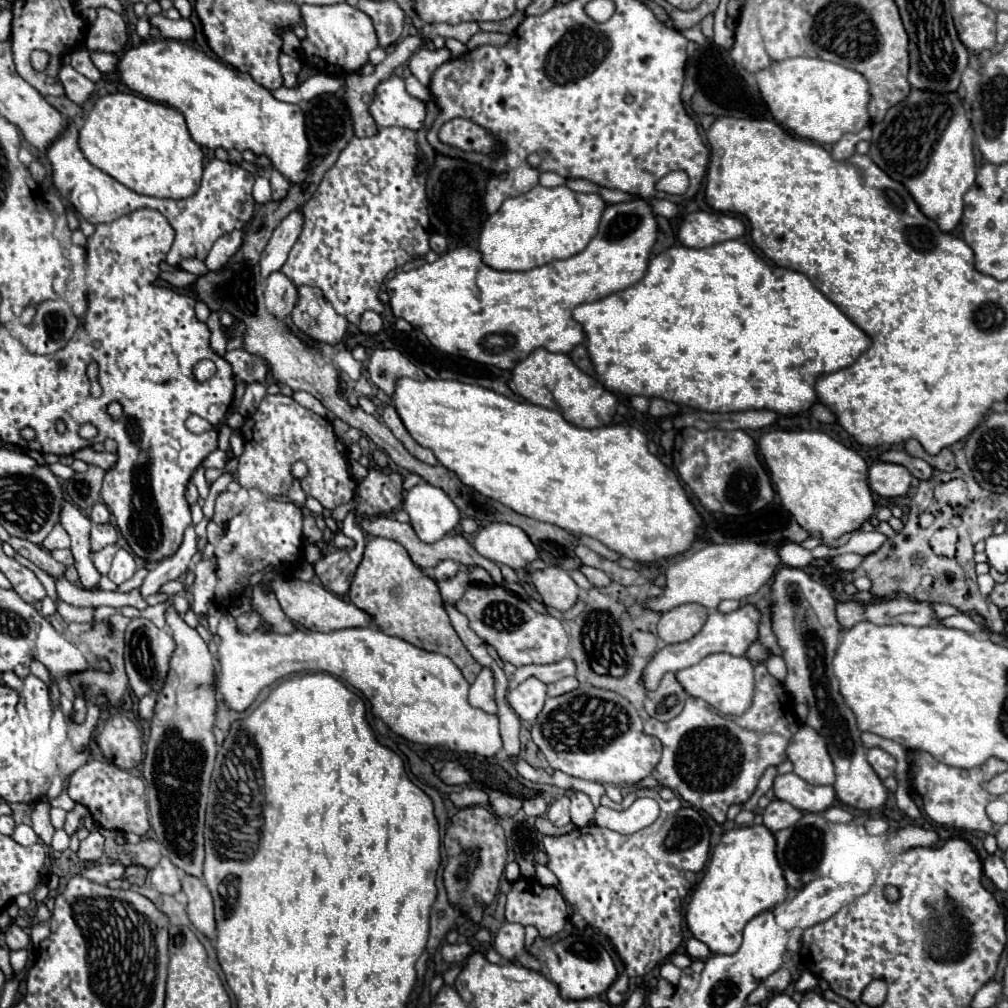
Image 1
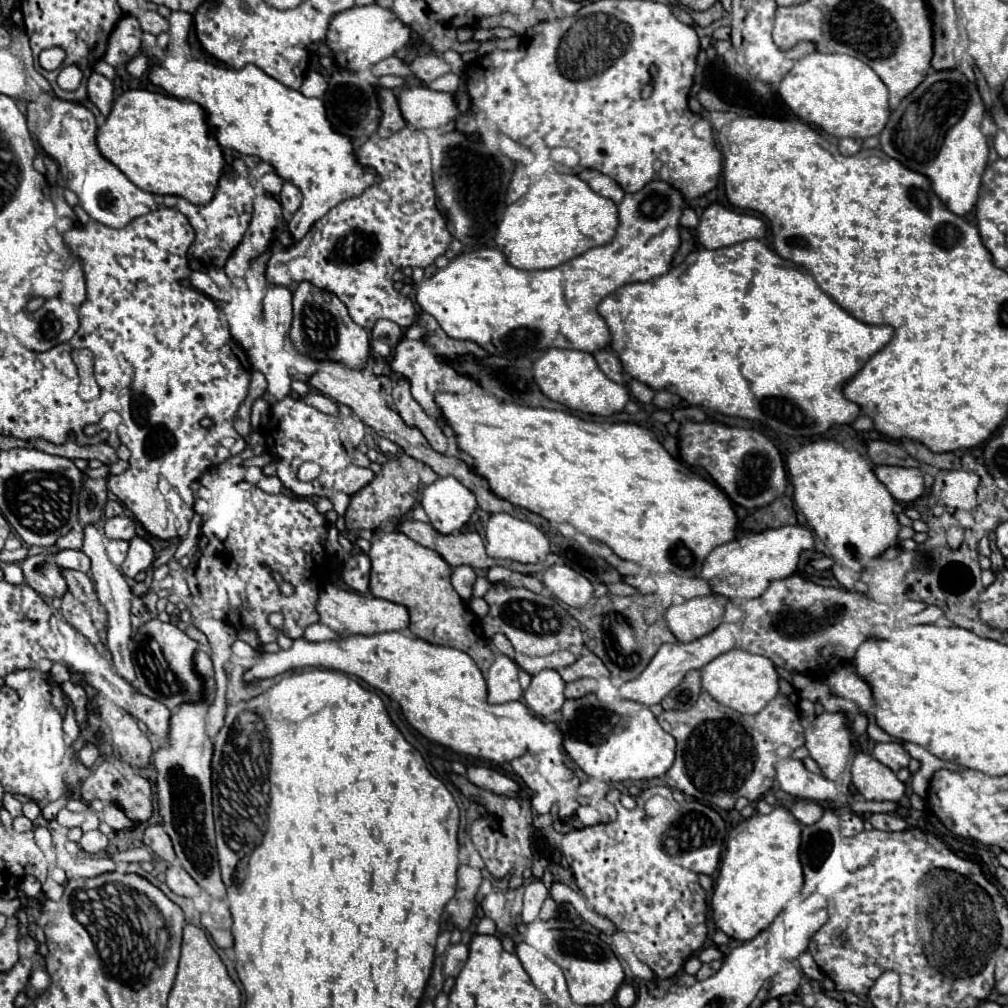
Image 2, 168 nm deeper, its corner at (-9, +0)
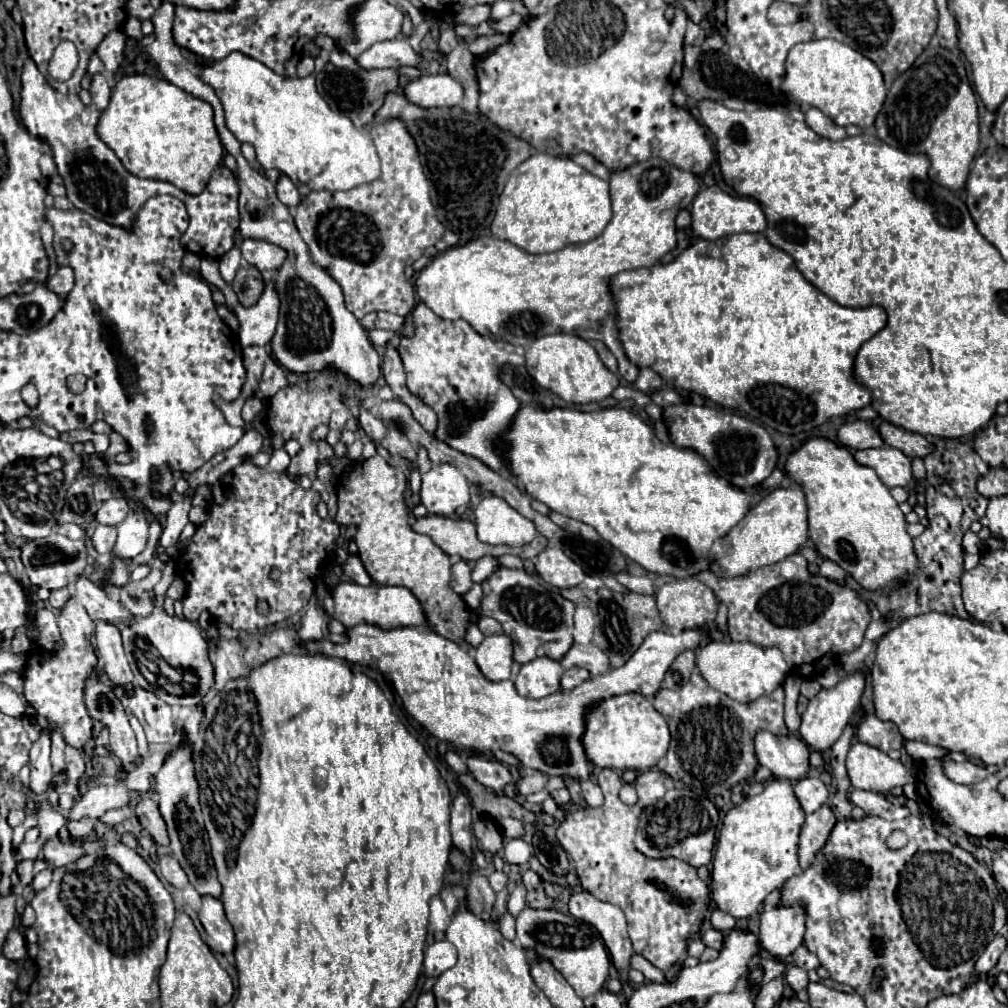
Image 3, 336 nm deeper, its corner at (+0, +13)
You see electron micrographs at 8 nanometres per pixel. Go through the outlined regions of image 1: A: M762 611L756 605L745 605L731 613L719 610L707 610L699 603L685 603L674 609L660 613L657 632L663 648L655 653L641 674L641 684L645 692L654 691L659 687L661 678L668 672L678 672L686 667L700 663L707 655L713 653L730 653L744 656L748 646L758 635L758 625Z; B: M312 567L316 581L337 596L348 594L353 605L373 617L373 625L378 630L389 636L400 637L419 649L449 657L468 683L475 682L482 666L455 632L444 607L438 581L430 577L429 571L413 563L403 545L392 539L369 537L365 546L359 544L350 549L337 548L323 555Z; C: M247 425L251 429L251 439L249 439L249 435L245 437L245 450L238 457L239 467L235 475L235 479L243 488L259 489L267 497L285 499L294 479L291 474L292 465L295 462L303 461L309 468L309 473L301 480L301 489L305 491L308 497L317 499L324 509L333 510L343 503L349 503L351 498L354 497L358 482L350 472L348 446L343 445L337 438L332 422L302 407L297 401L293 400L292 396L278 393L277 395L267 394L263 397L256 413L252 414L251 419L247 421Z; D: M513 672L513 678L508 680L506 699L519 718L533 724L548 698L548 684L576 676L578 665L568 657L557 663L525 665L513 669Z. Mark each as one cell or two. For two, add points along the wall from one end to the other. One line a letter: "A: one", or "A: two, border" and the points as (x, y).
A: two, border (710, 610), (701, 628), (693, 636), (681, 642), (664, 644)
B: two, border (364, 546), (361, 560), (350, 582), (348, 593)
C: one
D: two, border (547, 684), (537, 677), (529, 676), (508, 690)

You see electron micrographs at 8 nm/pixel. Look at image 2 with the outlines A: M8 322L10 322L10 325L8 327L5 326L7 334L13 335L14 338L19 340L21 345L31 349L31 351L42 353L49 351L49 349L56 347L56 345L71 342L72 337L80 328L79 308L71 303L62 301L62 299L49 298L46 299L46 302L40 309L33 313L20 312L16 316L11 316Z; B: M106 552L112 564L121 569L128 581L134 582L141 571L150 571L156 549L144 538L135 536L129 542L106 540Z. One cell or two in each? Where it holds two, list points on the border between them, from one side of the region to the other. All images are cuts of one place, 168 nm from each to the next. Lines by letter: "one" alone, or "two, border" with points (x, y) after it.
A: one
B: two, border (129, 542), (127, 552), (121, 565), (118, 567)

